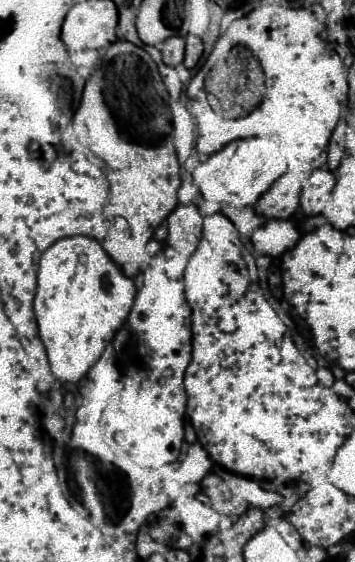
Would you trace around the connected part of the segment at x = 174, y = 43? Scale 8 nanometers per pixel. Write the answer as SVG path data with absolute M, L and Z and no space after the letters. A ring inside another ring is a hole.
M170 37L164 45L162 45L162 55L164 55L164 65L168 67L176 67L184 61L184 49L186 43L180 37Z

